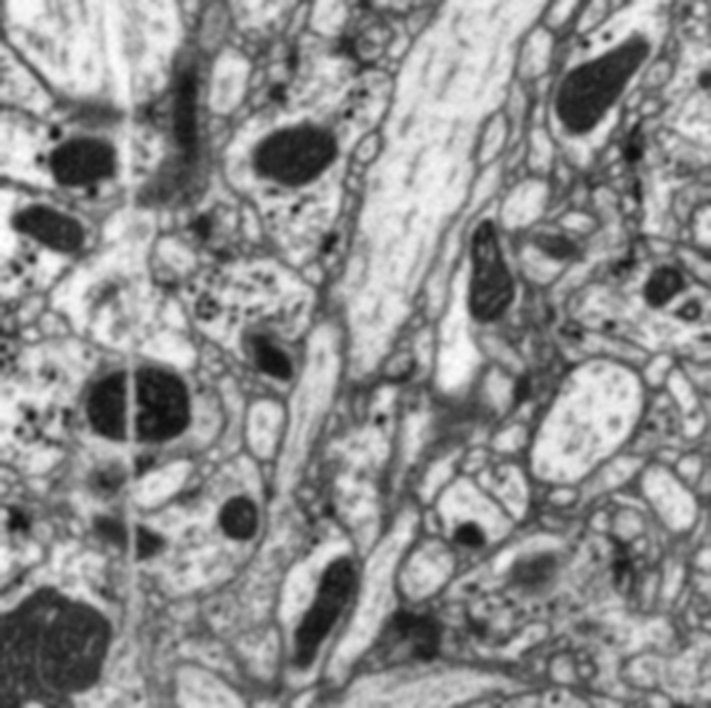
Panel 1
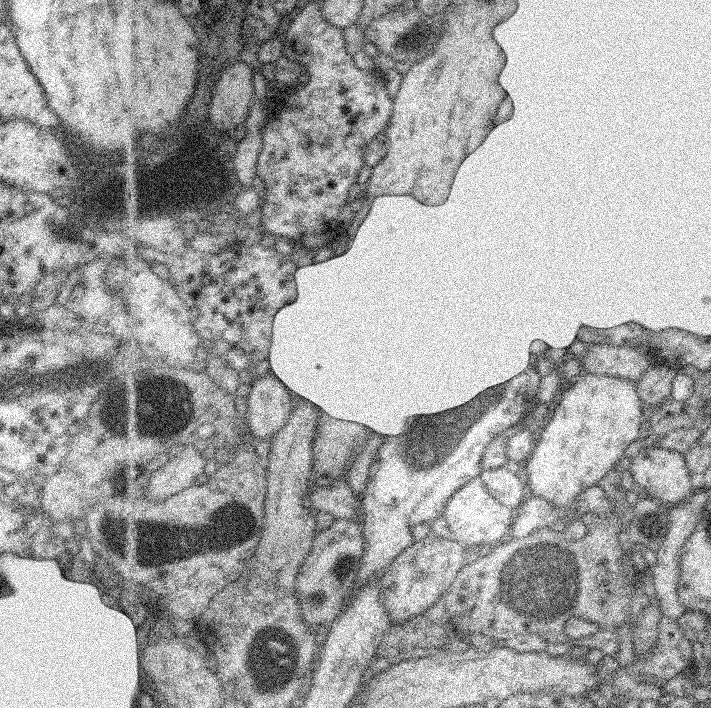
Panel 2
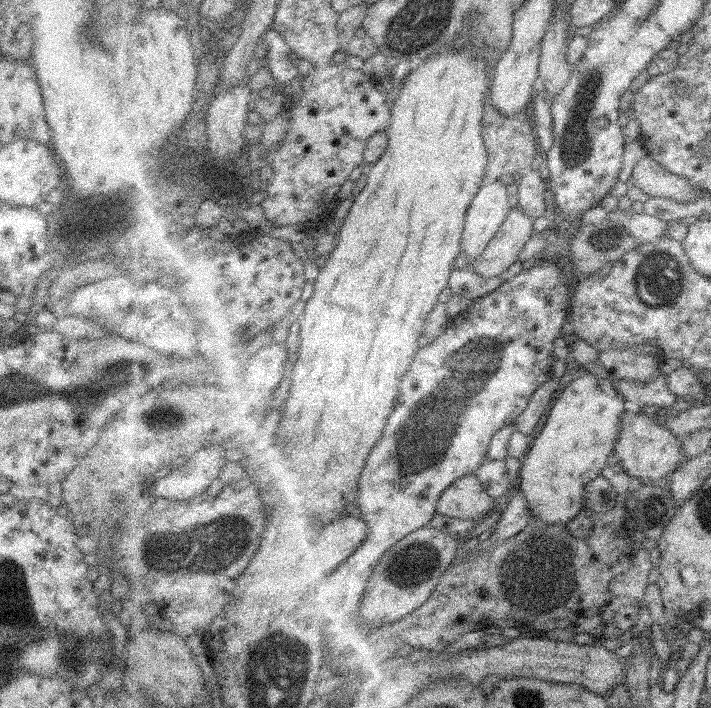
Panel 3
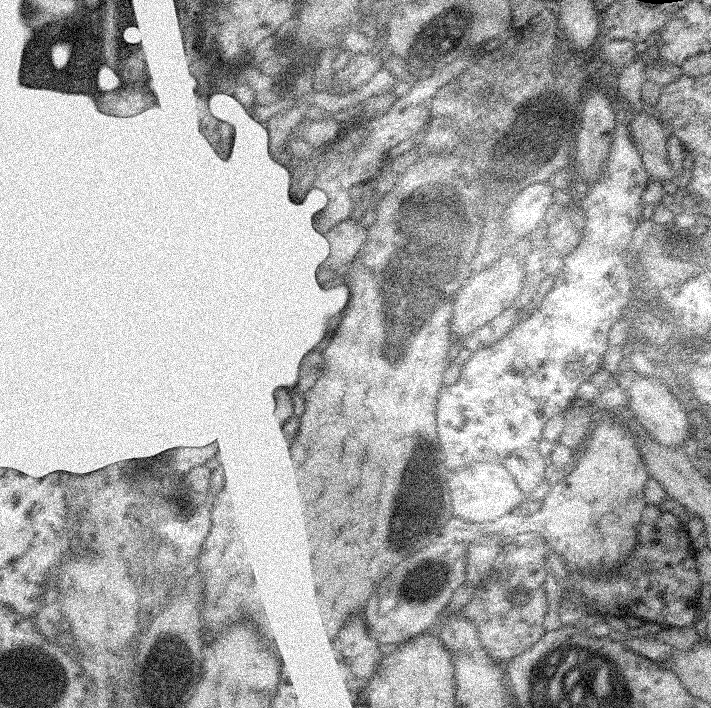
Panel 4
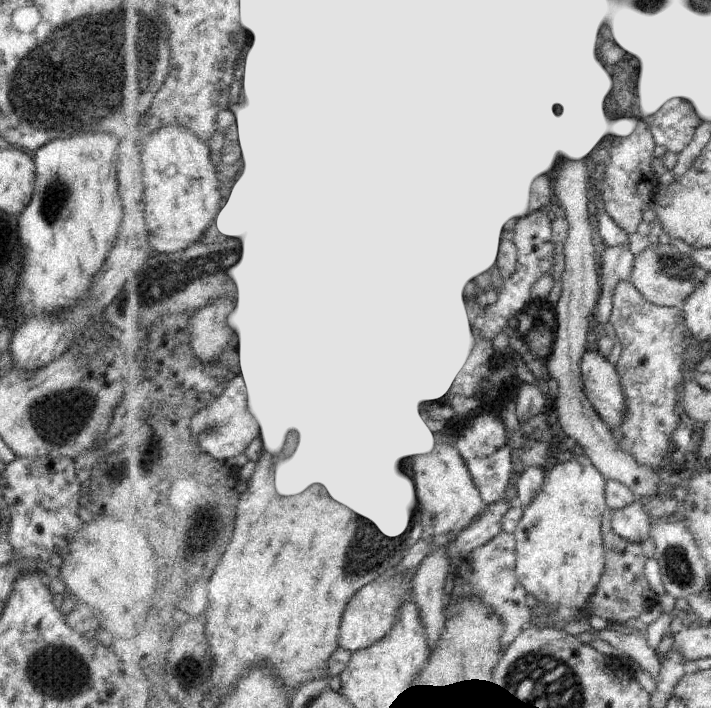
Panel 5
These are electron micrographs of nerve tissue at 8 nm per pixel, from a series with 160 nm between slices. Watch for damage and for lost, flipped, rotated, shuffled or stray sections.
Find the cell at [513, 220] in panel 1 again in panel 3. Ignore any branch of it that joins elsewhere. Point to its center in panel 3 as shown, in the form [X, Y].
[505, 252]

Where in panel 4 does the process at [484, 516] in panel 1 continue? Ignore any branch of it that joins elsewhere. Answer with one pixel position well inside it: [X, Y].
[486, 493]

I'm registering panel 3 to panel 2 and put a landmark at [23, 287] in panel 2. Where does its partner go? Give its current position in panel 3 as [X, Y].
[28, 297]

